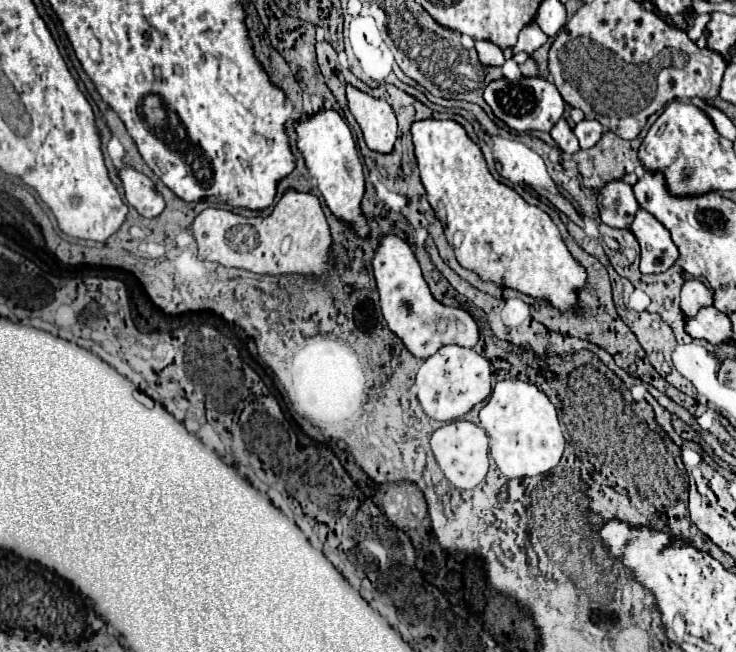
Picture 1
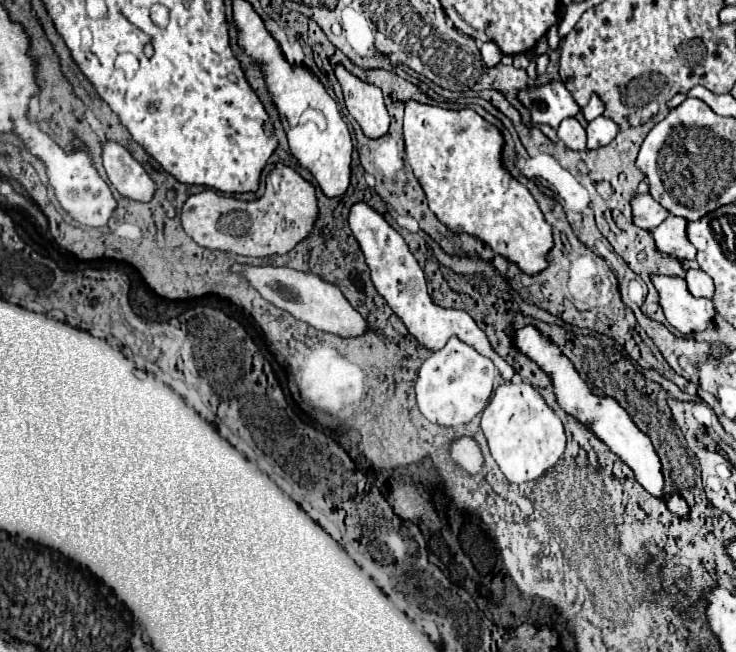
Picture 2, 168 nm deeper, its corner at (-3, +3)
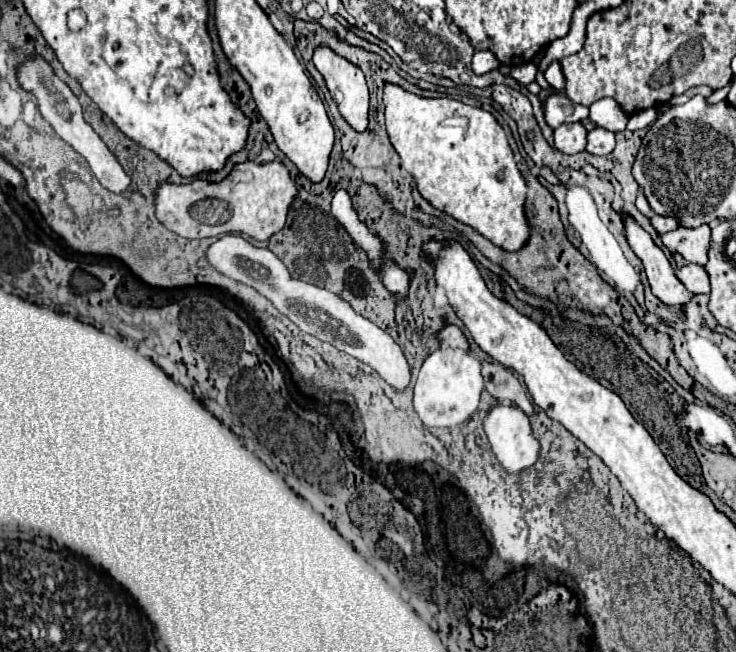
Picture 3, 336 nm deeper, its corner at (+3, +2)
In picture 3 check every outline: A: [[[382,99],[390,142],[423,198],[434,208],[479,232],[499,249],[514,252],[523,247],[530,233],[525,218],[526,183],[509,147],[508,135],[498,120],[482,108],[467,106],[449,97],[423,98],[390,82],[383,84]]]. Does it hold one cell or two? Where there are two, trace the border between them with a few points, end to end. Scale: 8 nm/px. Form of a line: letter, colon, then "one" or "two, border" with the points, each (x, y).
A: one

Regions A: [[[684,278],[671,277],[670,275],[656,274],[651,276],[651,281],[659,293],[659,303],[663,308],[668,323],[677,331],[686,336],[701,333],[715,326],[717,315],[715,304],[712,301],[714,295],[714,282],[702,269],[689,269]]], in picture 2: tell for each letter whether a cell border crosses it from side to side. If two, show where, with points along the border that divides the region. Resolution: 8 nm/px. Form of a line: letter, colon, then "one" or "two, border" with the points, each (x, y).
A: two, border (684, 278), (687, 289), (694, 296), (711, 299)

